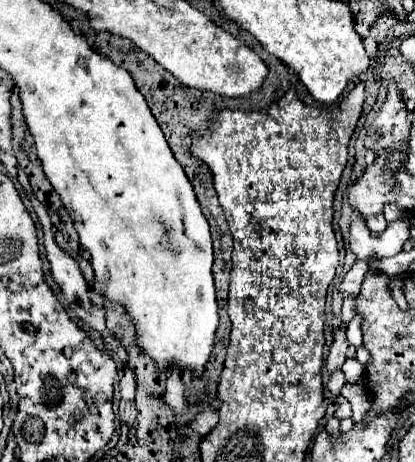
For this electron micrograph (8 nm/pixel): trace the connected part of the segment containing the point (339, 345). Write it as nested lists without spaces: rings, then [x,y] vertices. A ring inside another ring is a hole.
[[[340,325],[336,331],[334,331],[334,341],[330,345],[330,351],[328,351],[328,359],[326,359],[326,367],[328,371],[336,371],[344,365],[346,361],[346,349],[348,349],[348,341],[346,341],[346,327]]]

